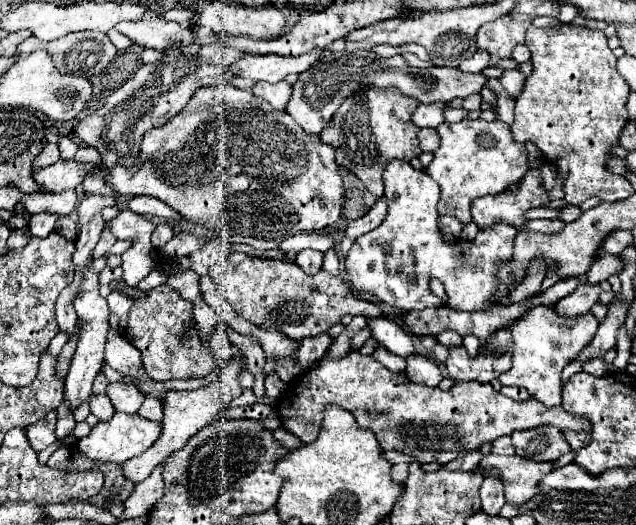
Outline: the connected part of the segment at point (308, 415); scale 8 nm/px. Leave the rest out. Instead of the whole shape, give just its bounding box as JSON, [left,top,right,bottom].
[277,350,587,466]

